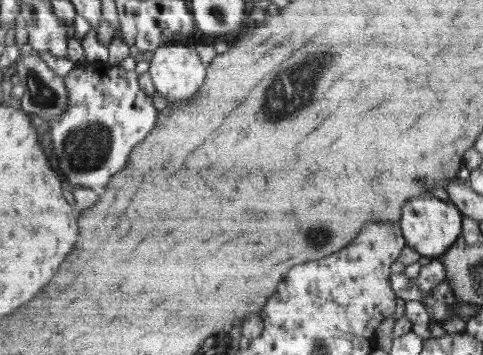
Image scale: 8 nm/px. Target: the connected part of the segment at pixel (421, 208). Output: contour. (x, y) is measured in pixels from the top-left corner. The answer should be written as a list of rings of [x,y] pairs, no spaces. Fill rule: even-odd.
[[[430,193],[412,198],[403,209],[401,228],[407,245],[428,259],[442,256],[461,233],[461,210],[454,204],[434,198]]]

